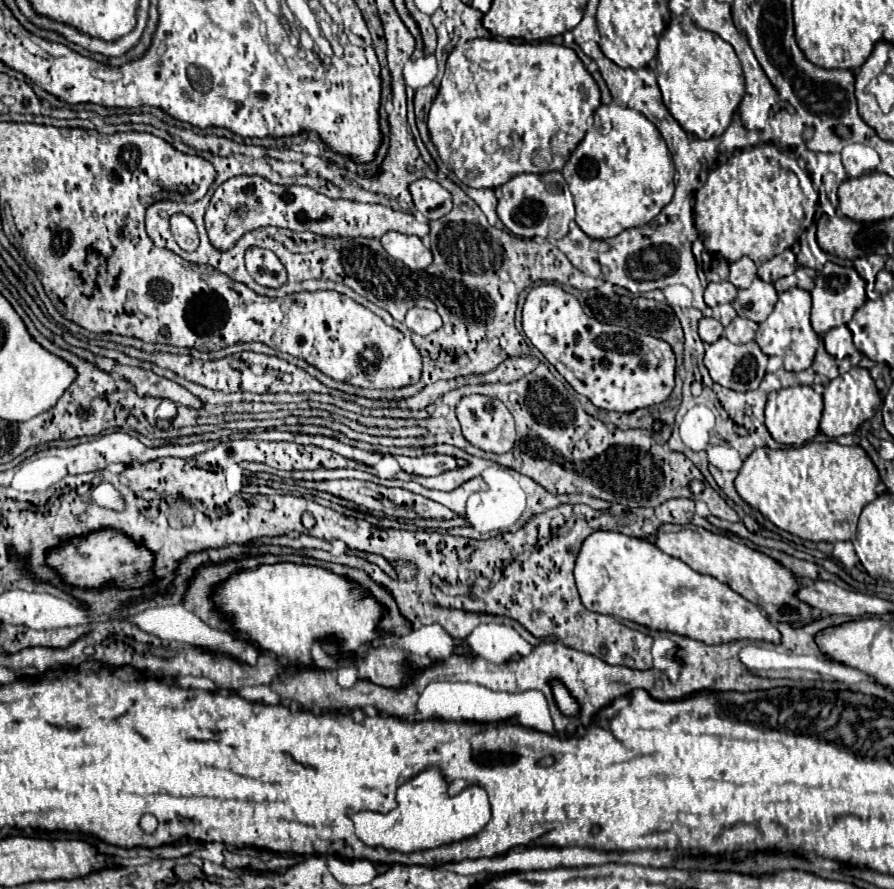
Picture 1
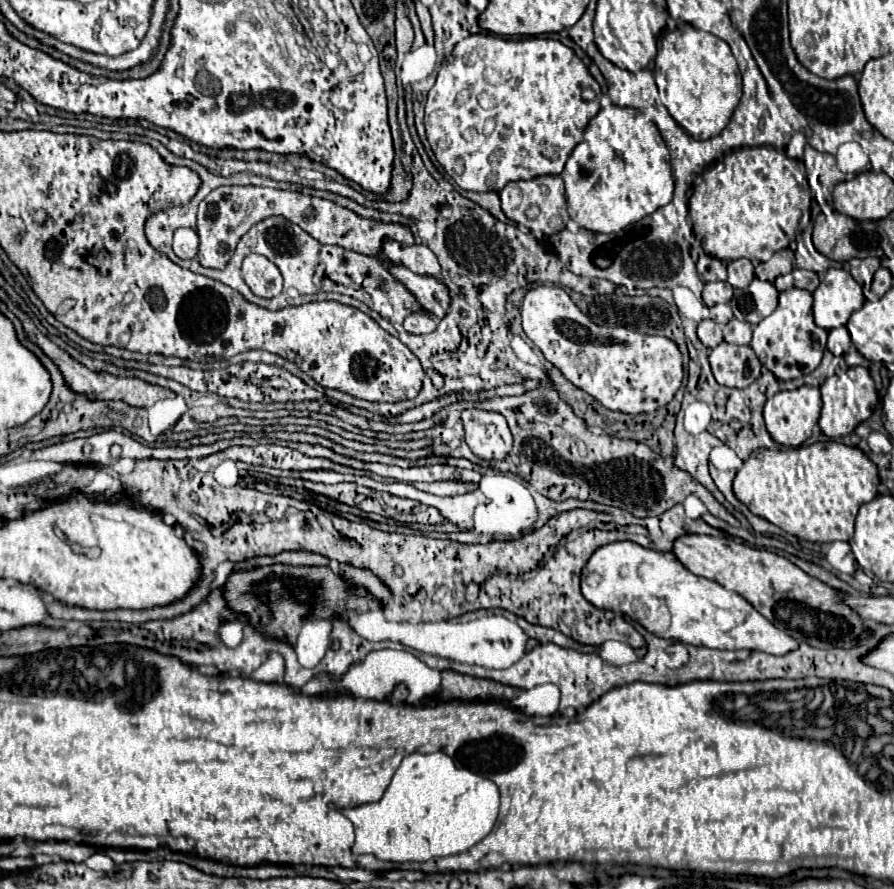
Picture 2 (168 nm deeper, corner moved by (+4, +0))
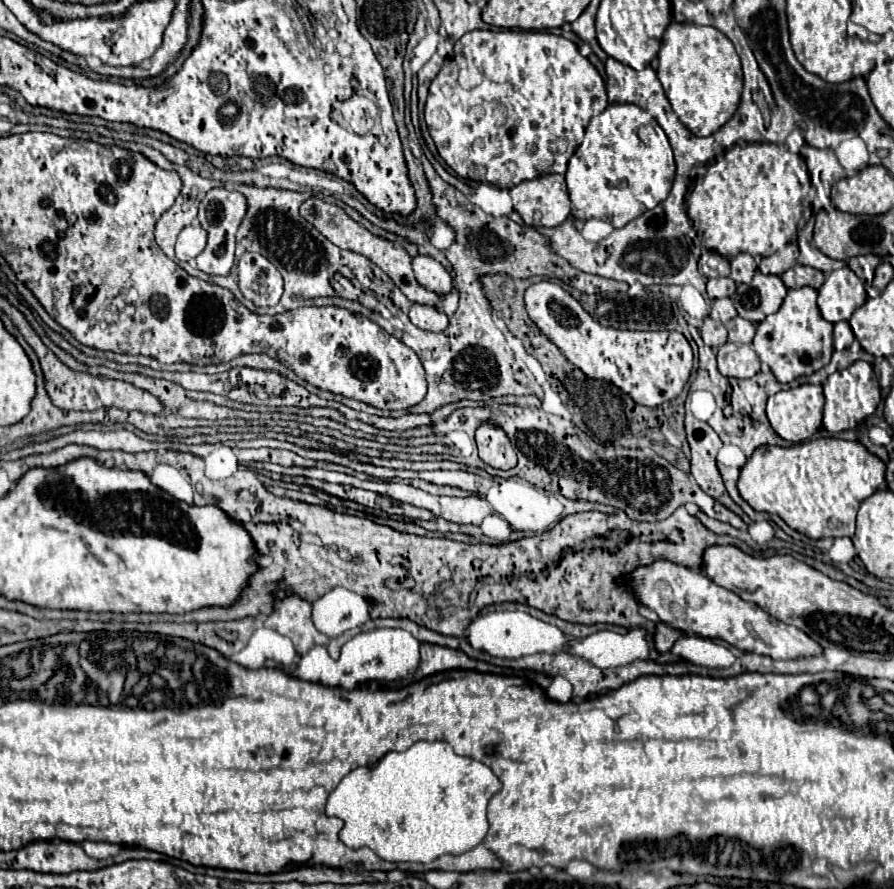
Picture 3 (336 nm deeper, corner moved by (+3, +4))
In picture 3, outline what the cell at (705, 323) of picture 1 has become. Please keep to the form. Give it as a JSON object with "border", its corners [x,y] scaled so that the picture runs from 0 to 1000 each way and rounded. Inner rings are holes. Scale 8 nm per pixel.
{"border":[[[791,358],[786,362],[784,378],[786,378],[786,385],[791,389],[795,389],[795,391],[806,391],[813,385],[813,371],[811,371],[811,367],[804,360],[798,360],[798,358]]]}

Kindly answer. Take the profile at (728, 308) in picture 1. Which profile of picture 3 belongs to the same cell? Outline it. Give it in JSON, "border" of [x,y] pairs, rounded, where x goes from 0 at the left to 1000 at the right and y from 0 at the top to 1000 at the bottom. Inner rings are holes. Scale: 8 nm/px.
{"border":[[[818,334],[795,336],[795,358],[811,364],[822,355],[824,355],[824,350]]]}

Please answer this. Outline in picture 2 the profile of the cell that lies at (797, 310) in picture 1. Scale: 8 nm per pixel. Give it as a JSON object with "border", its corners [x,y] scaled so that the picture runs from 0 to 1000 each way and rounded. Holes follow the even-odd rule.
{"border":[[[884,324],[872,331],[868,349],[843,367],[839,391],[850,403],[852,412],[866,418],[872,427],[886,427],[906,421],[919,405],[924,391],[924,371],[915,369],[908,358],[908,331],[904,326]]]}

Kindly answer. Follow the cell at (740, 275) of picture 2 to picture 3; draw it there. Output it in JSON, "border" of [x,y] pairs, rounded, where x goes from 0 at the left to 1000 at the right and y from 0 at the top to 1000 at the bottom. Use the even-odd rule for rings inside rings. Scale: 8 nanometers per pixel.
{"border":[[[827,286],[818,292],[818,313],[827,317],[838,317],[847,304],[847,295],[838,286]]]}

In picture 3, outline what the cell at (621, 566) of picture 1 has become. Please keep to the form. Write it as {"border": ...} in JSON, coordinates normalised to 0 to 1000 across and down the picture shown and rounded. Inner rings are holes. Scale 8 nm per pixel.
{"border":[[[735,630],[726,639],[713,639],[701,650],[706,652],[713,675],[735,688],[737,697],[755,709],[782,713],[789,718],[806,718],[831,733],[862,738],[865,742],[889,742],[921,736],[921,729],[907,715],[894,706],[871,700],[869,695],[853,688],[847,679],[829,675],[818,664],[806,661],[782,639],[773,641],[746,630]]]}

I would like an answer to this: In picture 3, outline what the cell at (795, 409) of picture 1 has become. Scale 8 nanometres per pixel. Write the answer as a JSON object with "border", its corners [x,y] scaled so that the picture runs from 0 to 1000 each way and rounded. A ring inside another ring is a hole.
{"border":[[[894,432],[885,434],[880,439],[869,441],[867,445],[860,448],[858,452],[858,470],[865,479],[865,484],[880,497],[898,497],[907,493],[916,481],[918,481],[918,470],[921,470],[921,439],[918,434],[912,432]]]}

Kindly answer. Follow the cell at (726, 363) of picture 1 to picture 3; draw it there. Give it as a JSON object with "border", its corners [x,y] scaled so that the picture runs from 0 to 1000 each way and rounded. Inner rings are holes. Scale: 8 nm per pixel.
{"border":[[[809,387],[802,398],[802,409],[809,423],[820,425],[840,425],[849,418],[849,400],[840,387]]]}

